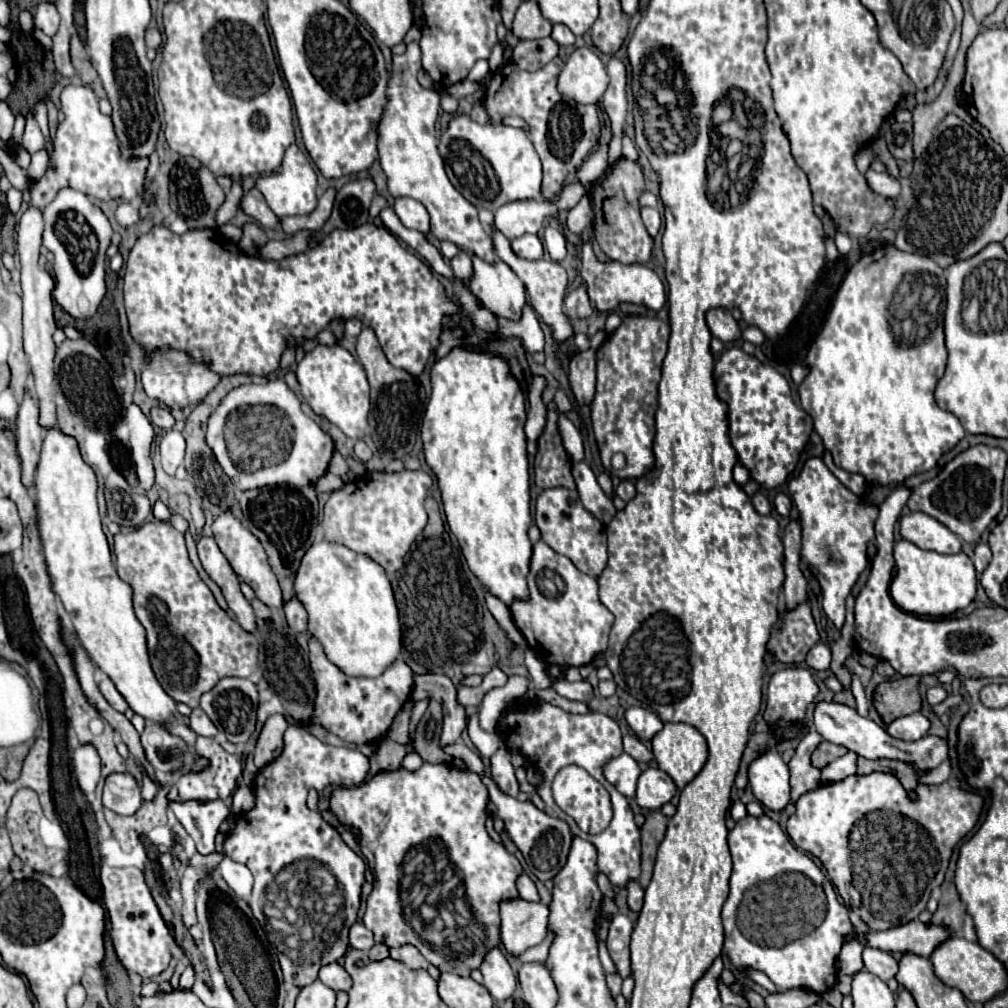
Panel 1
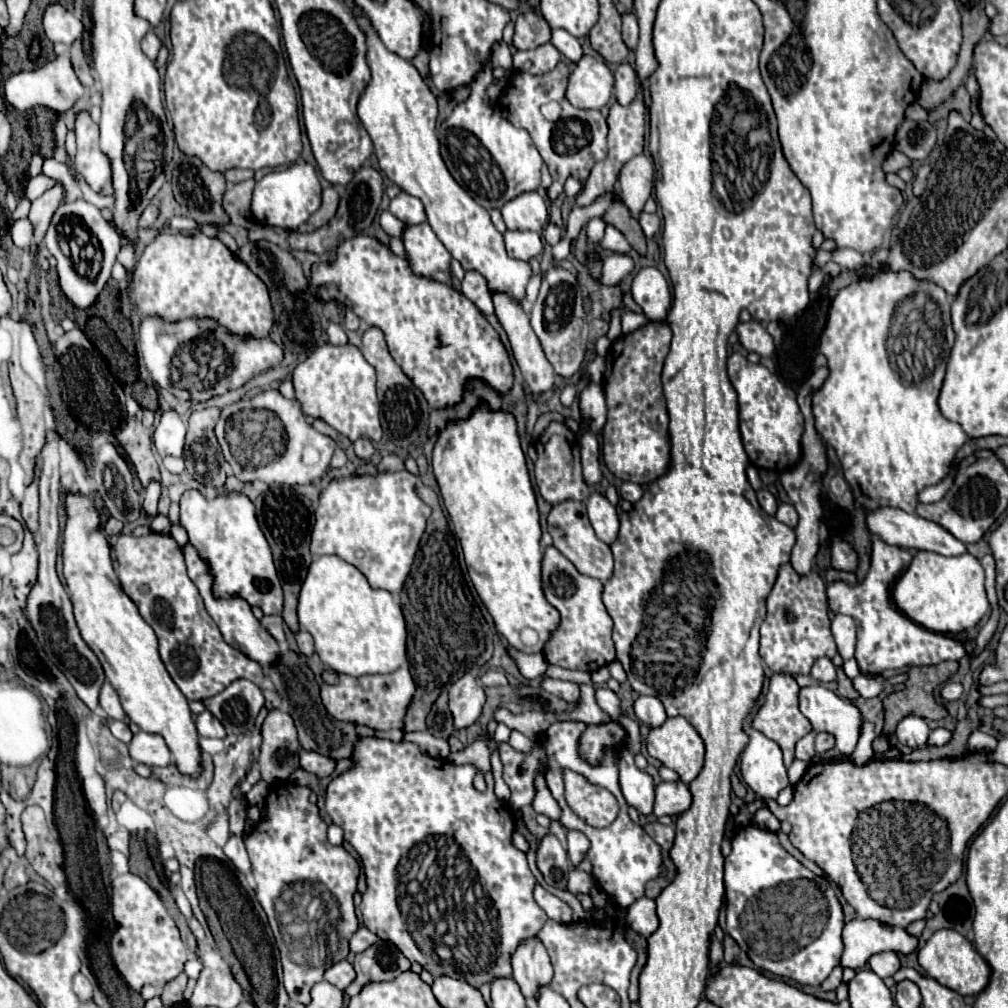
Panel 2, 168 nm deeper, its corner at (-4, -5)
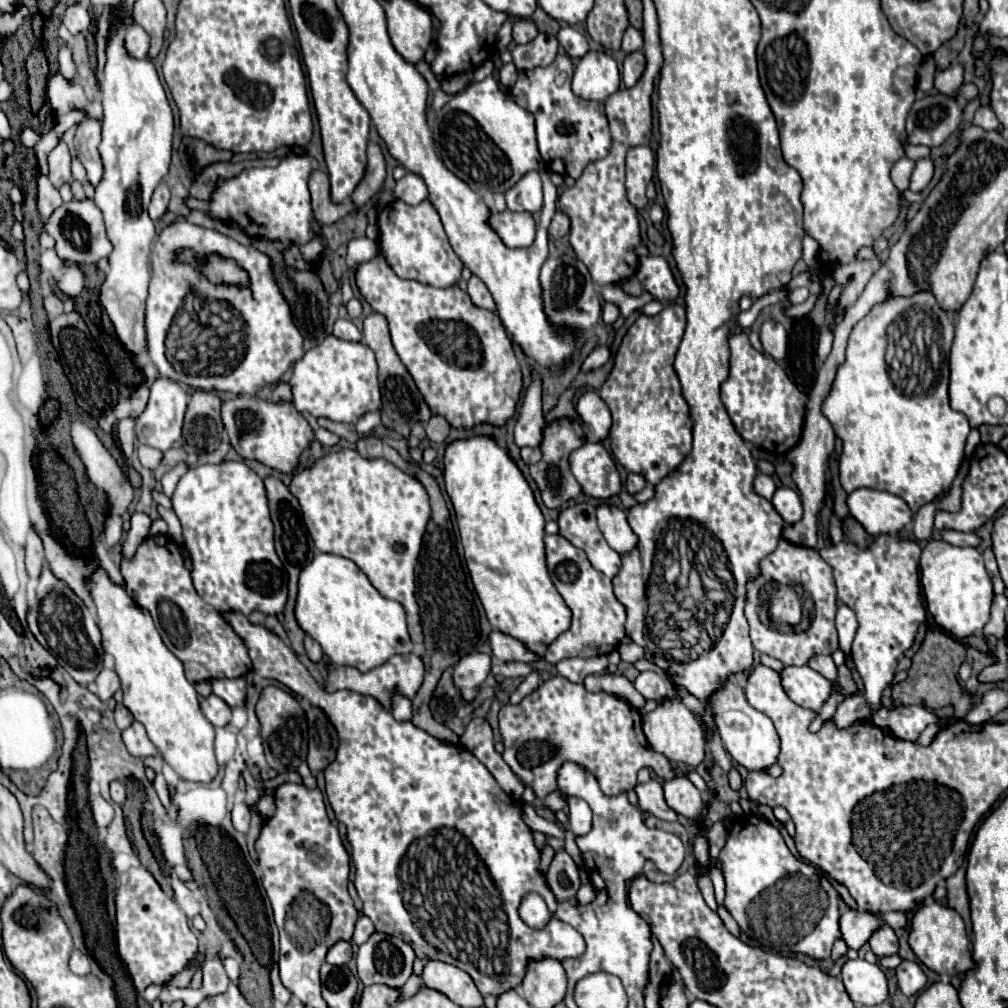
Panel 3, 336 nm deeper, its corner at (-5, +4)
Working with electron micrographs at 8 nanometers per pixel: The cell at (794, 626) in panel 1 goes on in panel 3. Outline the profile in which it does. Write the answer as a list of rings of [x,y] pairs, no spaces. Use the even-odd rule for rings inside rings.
[[[781,540],[775,552],[771,552],[767,558],[761,560],[761,576],[753,580],[747,588],[747,606],[745,606],[745,616],[749,620],[751,628],[751,640],[753,648],[759,650],[761,654],[769,654],[777,660],[781,660],[787,666],[805,666],[811,656],[815,654],[833,654],[839,644],[837,644],[837,630],[835,630],[835,614],[837,614],[837,598],[835,598],[835,580],[831,574],[829,564],[819,556],[817,550],[813,548],[803,548],[795,546],[787,540]],[[763,584],[795,584],[801,586],[801,592],[809,594],[813,600],[813,608],[809,618],[799,618],[799,632],[775,632],[775,628],[767,628],[763,620],[759,620],[759,588]]]

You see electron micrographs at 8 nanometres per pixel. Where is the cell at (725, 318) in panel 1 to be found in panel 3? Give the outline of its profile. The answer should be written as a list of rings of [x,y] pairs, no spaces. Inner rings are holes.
[[[765,320],[759,330],[761,344],[765,354],[769,354],[775,360],[783,360],[787,354],[787,332],[779,322]]]

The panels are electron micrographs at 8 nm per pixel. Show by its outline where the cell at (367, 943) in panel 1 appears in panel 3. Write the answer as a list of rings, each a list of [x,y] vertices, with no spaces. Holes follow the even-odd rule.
[[[361,916],[359,920],[357,920],[357,924],[355,924],[355,934],[353,934],[353,944],[363,944],[363,942],[367,942],[367,938],[371,936],[375,932],[375,928],[373,928],[373,922],[367,918],[367,916]]]

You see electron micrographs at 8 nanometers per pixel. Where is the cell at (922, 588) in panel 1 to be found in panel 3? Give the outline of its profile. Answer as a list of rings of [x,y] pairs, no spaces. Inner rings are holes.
[[[931,538],[919,560],[919,582],[927,612],[943,630],[957,638],[965,638],[983,630],[989,620],[993,586],[985,572],[983,556],[977,548],[959,548],[939,538]]]

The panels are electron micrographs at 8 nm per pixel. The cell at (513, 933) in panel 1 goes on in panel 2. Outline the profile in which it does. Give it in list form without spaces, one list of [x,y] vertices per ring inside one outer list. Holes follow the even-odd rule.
[[[536,937],[524,941],[516,949],[512,955],[512,969],[514,981],[518,983],[522,995],[532,999],[538,999],[538,989],[542,985],[550,985],[554,975],[546,947]]]

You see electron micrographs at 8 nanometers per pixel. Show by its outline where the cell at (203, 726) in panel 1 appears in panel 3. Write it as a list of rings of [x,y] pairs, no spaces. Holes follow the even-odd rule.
[[[215,694],[207,696],[207,698],[201,698],[201,710],[205,714],[205,718],[215,726],[215,728],[223,728],[229,724],[231,720],[231,710],[229,706],[217,698]]]

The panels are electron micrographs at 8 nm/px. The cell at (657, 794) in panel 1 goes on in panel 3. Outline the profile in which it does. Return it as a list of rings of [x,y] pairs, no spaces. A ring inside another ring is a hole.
[[[675,776],[667,780],[663,784],[663,792],[665,792],[665,802],[677,814],[683,814],[689,820],[693,820],[703,812],[701,792],[685,776]]]

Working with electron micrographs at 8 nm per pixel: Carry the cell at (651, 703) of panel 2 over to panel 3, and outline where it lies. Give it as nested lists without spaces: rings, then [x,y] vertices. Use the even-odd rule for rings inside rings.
[[[641,672],[635,680],[635,688],[645,700],[661,702],[669,696],[669,686],[657,672]]]

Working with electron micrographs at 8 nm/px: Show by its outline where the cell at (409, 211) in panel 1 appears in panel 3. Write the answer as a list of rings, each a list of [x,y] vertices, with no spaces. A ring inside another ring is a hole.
[[[407,172],[401,180],[397,180],[393,188],[393,200],[403,200],[409,206],[421,204],[425,198],[427,198],[425,182],[411,172]]]

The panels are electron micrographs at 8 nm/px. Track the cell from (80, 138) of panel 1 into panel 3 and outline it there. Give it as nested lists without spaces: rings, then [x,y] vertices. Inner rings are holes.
[[[85,118],[77,126],[75,134],[75,148],[77,148],[77,158],[83,162],[87,170],[87,180],[95,186],[103,178],[103,164],[101,156],[97,152],[97,146],[101,142],[101,124],[97,120]]]

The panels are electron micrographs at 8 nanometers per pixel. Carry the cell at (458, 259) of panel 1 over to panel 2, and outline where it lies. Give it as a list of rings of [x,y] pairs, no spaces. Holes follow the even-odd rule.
[[[468,271],[464,281],[462,281],[462,293],[480,309],[480,313],[484,315],[494,315],[494,305],[492,305],[492,297],[486,289],[486,281],[482,281],[480,273]]]

